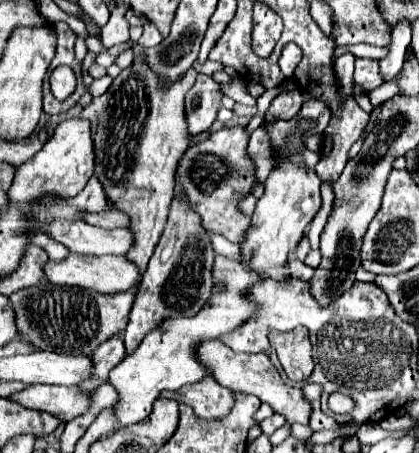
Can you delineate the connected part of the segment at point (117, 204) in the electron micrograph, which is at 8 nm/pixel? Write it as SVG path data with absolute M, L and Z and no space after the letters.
M137 57L129 69L123 69L111 87L93 99L79 117L91 121L95 149L95 177L101 181L113 209L129 215L133 249L125 257L133 261L143 275L153 249L163 233L169 203L173 197L173 175L181 153L187 149L185 93L193 87L197 71L191 67L167 91L159 91L159 77Z

